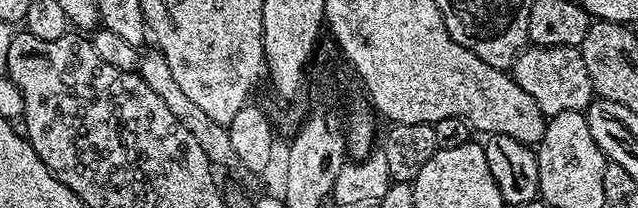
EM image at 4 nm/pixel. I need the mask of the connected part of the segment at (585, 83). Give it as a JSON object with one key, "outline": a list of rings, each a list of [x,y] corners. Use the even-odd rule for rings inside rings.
{"outline":[[[528,46],[515,57],[513,75],[517,86],[541,106],[543,115],[548,118],[562,112],[583,112],[593,99],[589,70],[585,70],[578,48]]]}

